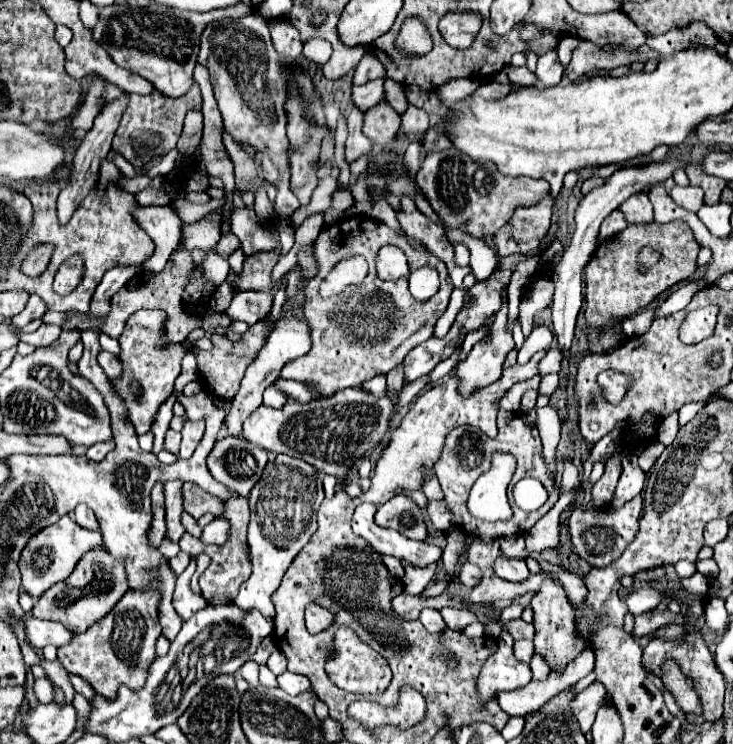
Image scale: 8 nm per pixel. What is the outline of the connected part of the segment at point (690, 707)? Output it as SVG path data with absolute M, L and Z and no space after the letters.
M665 662L663 664L663 684L667 686L667 690L673 694L675 702L681 706L683 712L695 712L699 714L701 712L701 702L699 702L699 696L695 694L693 690L693 684L691 680L687 680L679 666L675 662Z

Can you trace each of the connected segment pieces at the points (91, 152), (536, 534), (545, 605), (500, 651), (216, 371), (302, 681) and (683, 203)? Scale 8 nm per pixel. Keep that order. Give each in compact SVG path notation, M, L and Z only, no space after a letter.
M125 94L123 98L119 98L119 100L111 102L111 104L107 104L107 106L101 110L101 114L95 118L95 124L93 124L91 132L87 132L85 140L81 142L79 150L75 152L75 158L73 158L73 164L71 164L69 182L63 186L63 190L61 190L61 194L59 194L59 200L57 200L57 216L59 216L59 220L61 220L63 224L71 218L71 214L75 212L75 208L79 206L79 202L83 200L83 196L97 184L97 180L99 180L99 164L101 164L101 160L103 160L103 158L109 154L109 150L111 150L111 140L113 140L113 136L115 136L115 130L117 130L117 126L119 126L119 118L121 118L125 106L127 106L127 94Z
M577 489L562 493L553 508L525 534L526 550L529 553L537 554L559 546L559 516L566 506L576 501L578 492Z
M545 578L541 584L541 590L531 600L533 606L533 626L535 626L535 652L541 654L553 670L565 668L567 662L577 658L577 654L583 650L583 640L579 640L575 632L575 610L569 602L565 590L555 584L553 580Z
M501 632L495 654L487 658L477 678L477 696L481 706L485 706L489 698L495 698L499 692L525 686L531 680L529 664L513 656L513 638L507 636L507 632Z
M265 320L257 322L255 326L251 326L245 334L243 334L243 340L241 342L229 342L225 336L213 336L213 350L209 352L195 352L197 356L197 364L199 364L199 376L201 380L205 382L207 390L221 398L221 400L233 400L233 396L237 394L239 390L239 384L241 384L241 378L243 378L243 372L245 368L251 364L251 360L257 356L259 348L263 348L265 340L267 340L267 326L265 326Z
M283 672L281 676L277 676L277 682L279 686L289 692L289 694L301 694L305 690L311 688L311 682L307 676L301 676L301 674L293 674L293 672Z
M675 186L669 194L685 210L697 212L703 206L703 190L701 188L695 188L695 186L685 186L685 188Z

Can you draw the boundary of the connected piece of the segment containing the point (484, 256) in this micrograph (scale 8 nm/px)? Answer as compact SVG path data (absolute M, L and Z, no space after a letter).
M447 230L447 236L449 236L451 244L455 244L455 242L465 242L467 244L467 248L471 252L471 262L469 264L471 264L477 280L487 280L493 274L493 270L497 268L497 256L495 256L495 250L489 244L485 244L483 240L475 240L467 234L461 234L457 230L451 230L451 232Z

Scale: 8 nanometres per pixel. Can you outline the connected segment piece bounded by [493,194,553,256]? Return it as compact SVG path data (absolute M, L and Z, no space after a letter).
M547 194L539 204L517 208L507 224L495 232L495 248L499 256L529 254L539 248L539 240L547 234L551 226L553 196Z

